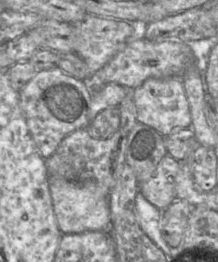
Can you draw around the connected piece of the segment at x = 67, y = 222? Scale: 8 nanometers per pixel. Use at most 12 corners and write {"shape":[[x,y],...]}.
{"shape":[[49,176],[63,235],[107,231],[108,194]]}

